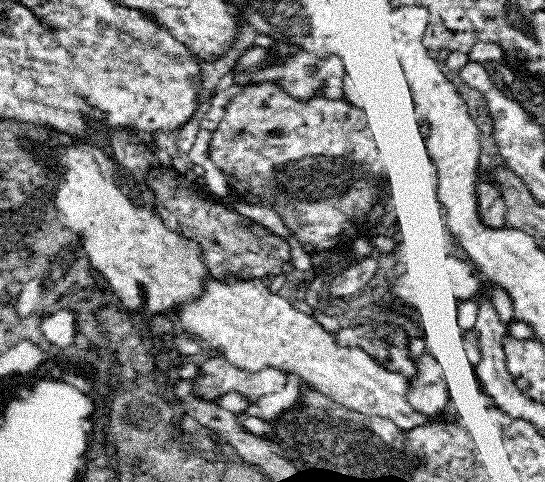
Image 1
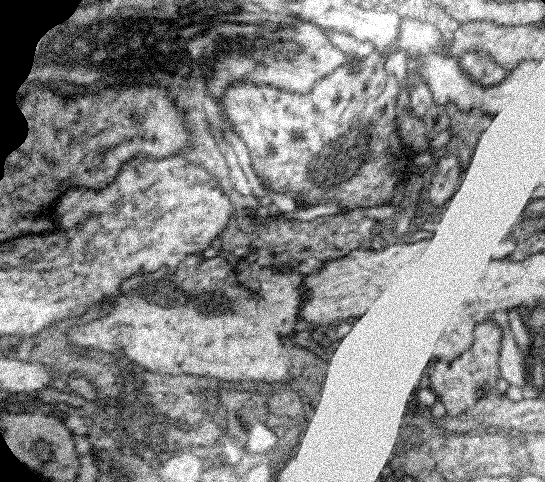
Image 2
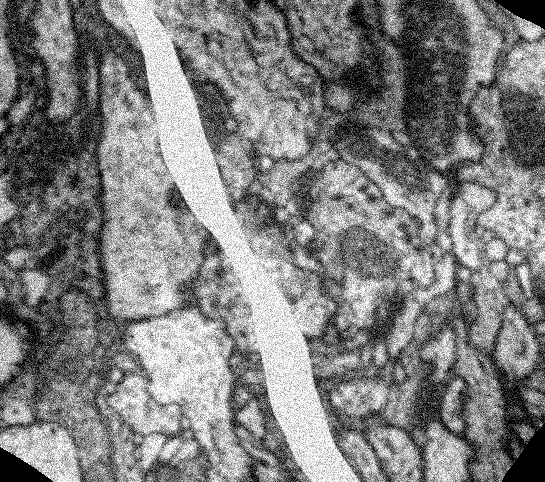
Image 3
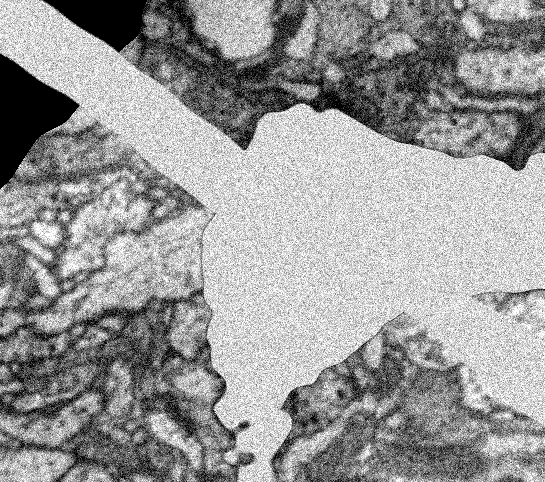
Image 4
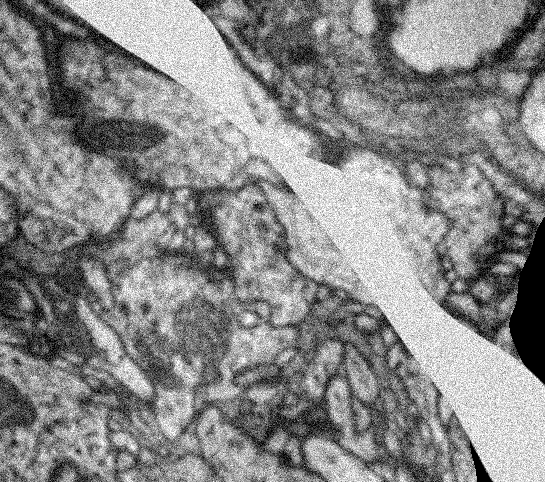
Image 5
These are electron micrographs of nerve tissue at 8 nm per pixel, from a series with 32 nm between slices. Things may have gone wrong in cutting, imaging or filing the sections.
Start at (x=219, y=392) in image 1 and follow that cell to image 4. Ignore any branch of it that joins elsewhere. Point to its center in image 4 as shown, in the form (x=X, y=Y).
(x=115, y=208)

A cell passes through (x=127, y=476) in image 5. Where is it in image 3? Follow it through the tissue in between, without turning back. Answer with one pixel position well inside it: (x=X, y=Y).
(x=522, y=271)

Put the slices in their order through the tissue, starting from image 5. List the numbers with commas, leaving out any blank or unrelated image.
5, 4, 3, 2, 1

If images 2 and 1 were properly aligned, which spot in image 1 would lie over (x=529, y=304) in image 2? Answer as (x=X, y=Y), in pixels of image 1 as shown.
(x=326, y=386)

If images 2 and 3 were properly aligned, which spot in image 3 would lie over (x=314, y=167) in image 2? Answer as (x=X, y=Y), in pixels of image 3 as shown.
(x=355, y=236)

